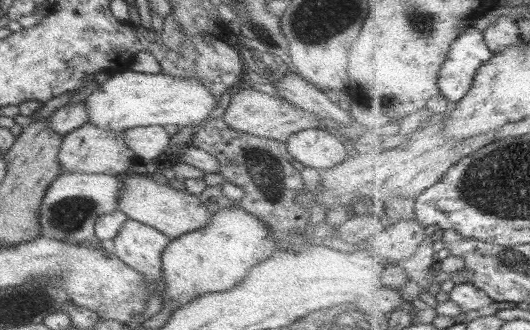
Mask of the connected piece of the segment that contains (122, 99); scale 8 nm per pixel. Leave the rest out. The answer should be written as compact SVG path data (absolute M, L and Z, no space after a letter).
M125 70L120 74L102 79L99 87L92 90L83 100L86 120L92 126L106 132L122 132L138 126L161 126L173 124L176 127L194 126L200 124L216 105L216 99L211 96L206 87L192 79L180 79L164 74L141 74Z

